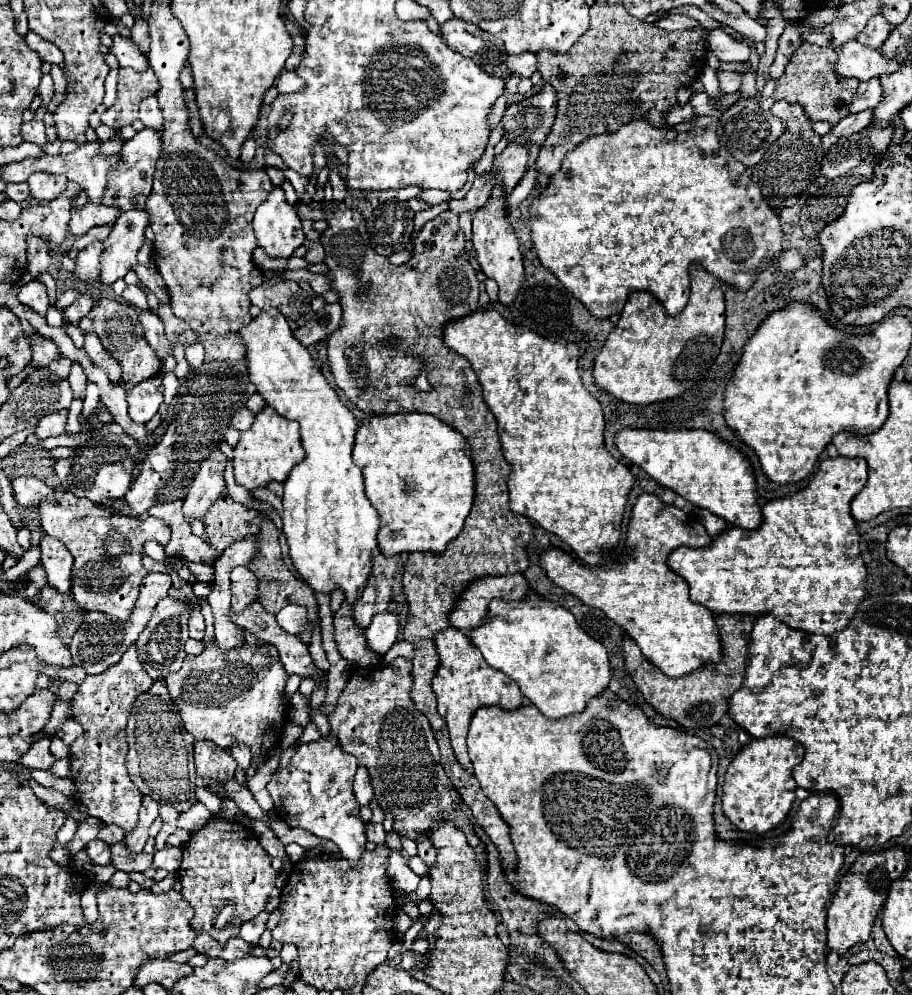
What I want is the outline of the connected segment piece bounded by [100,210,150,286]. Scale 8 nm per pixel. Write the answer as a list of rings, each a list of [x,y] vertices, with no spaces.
[[[128,210],[112,226],[110,236],[106,238],[106,254],[102,254],[102,276],[100,280],[110,286],[118,278],[124,278],[136,266],[136,252],[144,244],[144,230],[150,226],[150,214],[146,210]]]

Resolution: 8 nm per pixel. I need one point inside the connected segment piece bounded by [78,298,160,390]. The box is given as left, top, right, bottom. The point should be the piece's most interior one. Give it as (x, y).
(117, 324)

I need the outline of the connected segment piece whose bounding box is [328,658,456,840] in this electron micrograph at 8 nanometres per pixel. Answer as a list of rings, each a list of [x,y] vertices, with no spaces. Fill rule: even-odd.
[[[396,658],[388,666],[380,668],[356,668],[350,674],[346,688],[340,692],[334,712],[328,714],[330,736],[334,736],[340,748],[354,754],[360,764],[366,764],[374,794],[386,802],[394,814],[394,830],[400,836],[416,840],[432,830],[438,814],[456,808],[454,788],[440,764],[438,744],[432,736],[428,718],[412,704],[412,662]],[[392,780],[408,780],[398,784]],[[402,810],[402,814],[400,814]]]

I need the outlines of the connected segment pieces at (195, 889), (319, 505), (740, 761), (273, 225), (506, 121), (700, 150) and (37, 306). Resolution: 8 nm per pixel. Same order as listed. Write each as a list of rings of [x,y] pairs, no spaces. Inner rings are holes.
[[[212,816],[206,826],[194,832],[182,848],[182,854],[176,876],[182,882],[182,896],[196,912],[190,924],[224,944],[240,934],[242,922],[252,920],[264,910],[278,874],[272,868],[272,856],[260,846],[252,828],[220,816]]]
[[[260,312],[238,330],[238,336],[246,348],[246,368],[256,392],[278,414],[300,422],[306,456],[286,478],[282,498],[282,522],[290,558],[310,588],[326,594],[342,588],[346,600],[354,604],[372,572],[372,552],[378,546],[376,534],[380,526],[378,512],[364,496],[362,472],[352,462],[358,420],[340,402],[308,350],[294,340],[282,312]]]
[[[768,736],[762,740],[750,740],[736,754],[724,776],[722,808],[726,818],[740,830],[764,834],[776,828],[792,808],[796,782],[792,778],[794,766],[804,758],[804,746],[786,736]]]
[[[274,186],[268,198],[258,206],[252,226],[258,244],[272,258],[290,258],[292,252],[306,242],[296,208],[286,202],[280,186]]]
[[[544,84],[538,94],[528,96],[516,104],[508,104],[502,116],[504,136],[508,142],[514,140],[516,144],[542,146],[556,116],[556,100],[554,88]]]
[[[698,116],[694,130],[676,132],[672,126],[654,128],[646,120],[634,120],[614,134],[590,138],[568,152],[548,188],[532,202],[530,230],[542,266],[596,318],[620,314],[628,294],[636,290],[654,294],[670,316],[680,314],[690,296],[690,264],[700,264],[724,284],[746,292],[758,274],[784,252],[778,214],[762,198],[744,164],[718,150],[717,125],[717,118]]]
[[[30,280],[26,284],[20,284],[20,292],[18,292],[18,300],[26,306],[30,306],[32,310],[36,310],[40,316],[46,316],[48,312],[48,296],[46,296],[46,286],[38,280]]]

